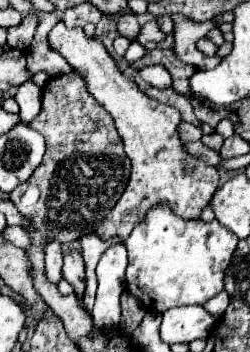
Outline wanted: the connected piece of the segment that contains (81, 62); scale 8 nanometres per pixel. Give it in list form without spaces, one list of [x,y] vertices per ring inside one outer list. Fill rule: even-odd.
[[[57,22],[49,32],[49,44],[85,80],[87,92],[109,110],[125,144],[125,154],[131,160],[129,184],[109,216],[101,220],[97,236],[101,240],[115,236],[119,240],[127,240],[131,230],[145,218],[147,210],[159,204],[167,204],[173,214],[181,216],[183,220],[199,220],[201,210],[211,202],[211,196],[217,190],[219,172],[215,166],[209,166],[185,152],[183,142],[179,140],[179,124],[183,120],[177,108],[169,108],[167,104],[161,104],[139,90],[139,86],[119,70],[105,46],[99,40],[85,36],[83,28],[67,28],[65,22]],[[165,184],[169,192],[165,192]]]

